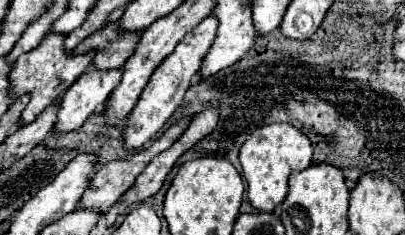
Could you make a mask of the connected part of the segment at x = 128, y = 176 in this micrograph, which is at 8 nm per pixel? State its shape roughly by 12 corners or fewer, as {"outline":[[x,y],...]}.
{"outline":[[189,117],[149,147],[95,171],[77,209],[107,209],[155,155],[179,139]]}

